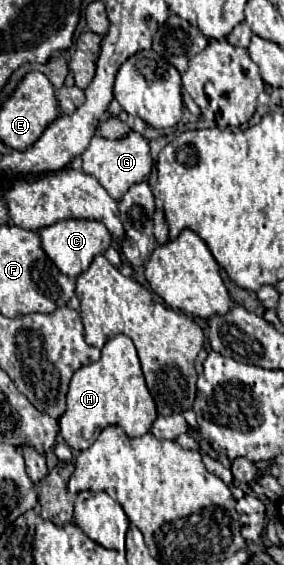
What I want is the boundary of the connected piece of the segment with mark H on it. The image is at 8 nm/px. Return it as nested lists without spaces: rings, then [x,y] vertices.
[[[118,334],[106,342],[98,362],[82,366],[80,370],[74,372],[66,404],[68,404],[66,412],[58,422],[60,422],[60,434],[74,452],[90,448],[96,436],[110,424],[120,426],[130,438],[142,436],[150,432],[150,426],[158,416],[154,400],[142,376],[136,348],[132,340],[124,334]]]

